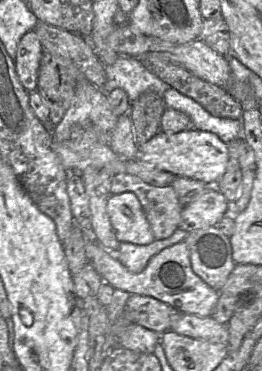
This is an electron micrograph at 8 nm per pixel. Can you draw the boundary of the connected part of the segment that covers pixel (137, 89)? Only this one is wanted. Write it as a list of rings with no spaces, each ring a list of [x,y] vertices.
[[[119,56],[113,64],[105,66],[105,72],[107,79],[101,90],[108,94],[120,88],[126,92],[130,104],[145,92],[155,92],[163,96],[171,88],[136,58],[128,56]]]

